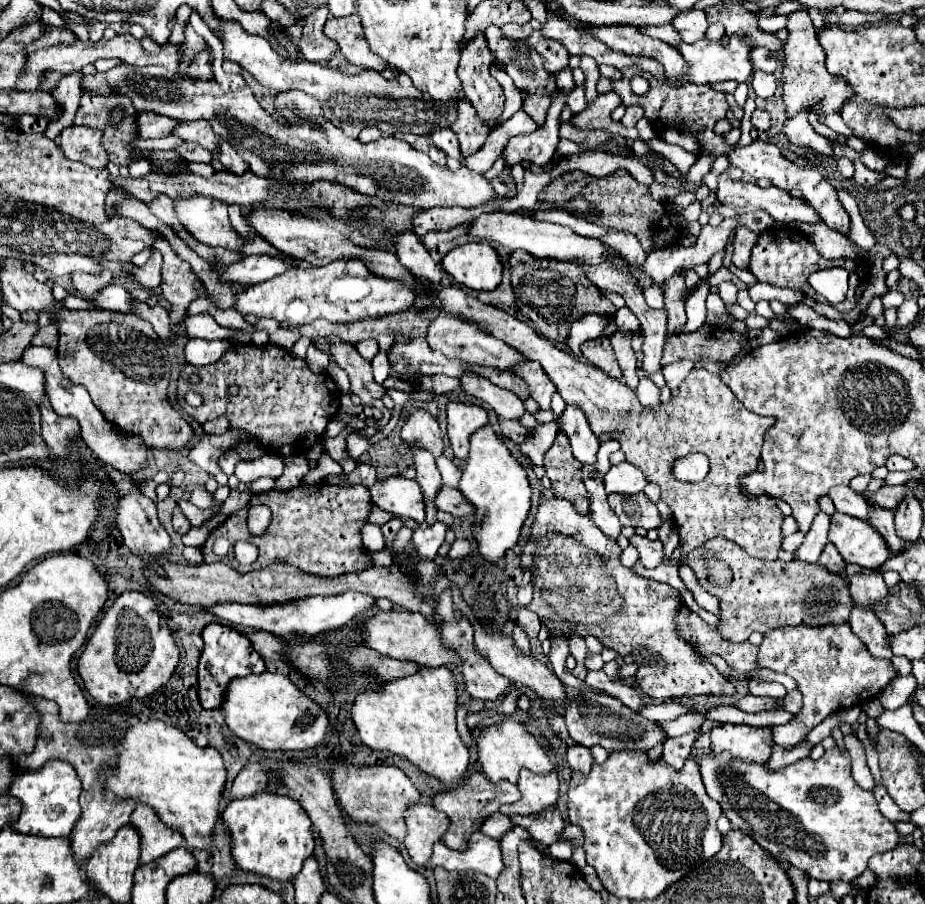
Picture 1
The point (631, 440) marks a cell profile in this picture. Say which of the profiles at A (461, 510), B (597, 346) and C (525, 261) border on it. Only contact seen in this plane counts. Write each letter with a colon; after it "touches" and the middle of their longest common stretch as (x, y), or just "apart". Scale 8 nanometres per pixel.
A: apart
B: touches (601, 369)
C: touches (542, 335)

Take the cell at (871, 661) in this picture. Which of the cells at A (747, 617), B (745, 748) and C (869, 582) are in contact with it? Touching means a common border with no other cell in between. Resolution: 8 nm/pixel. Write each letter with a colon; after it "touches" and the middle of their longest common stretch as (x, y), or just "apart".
A: touches (805, 626)
B: touches (772, 734)
C: apart

